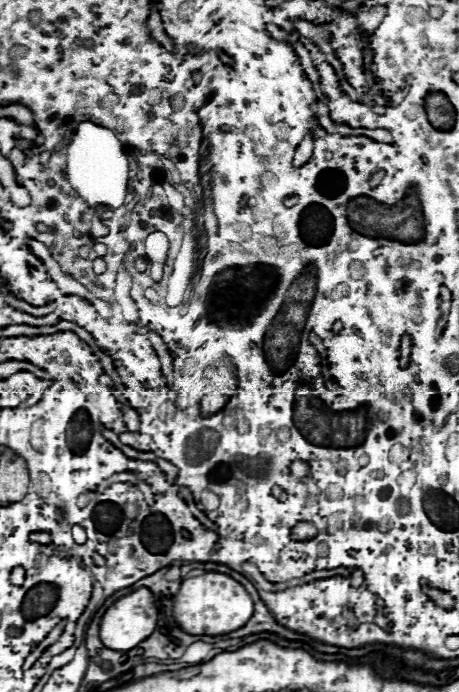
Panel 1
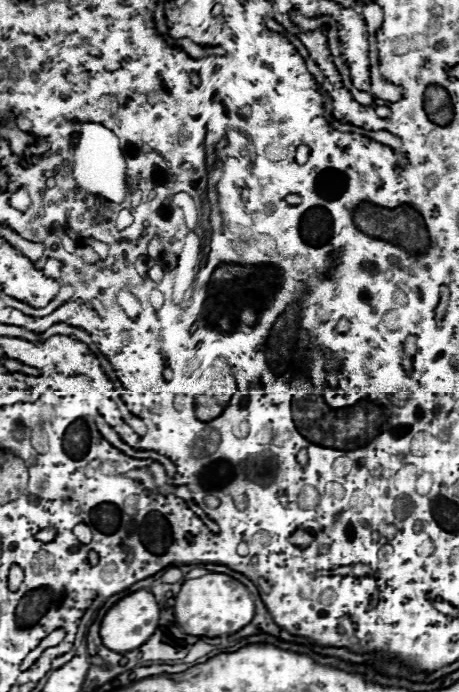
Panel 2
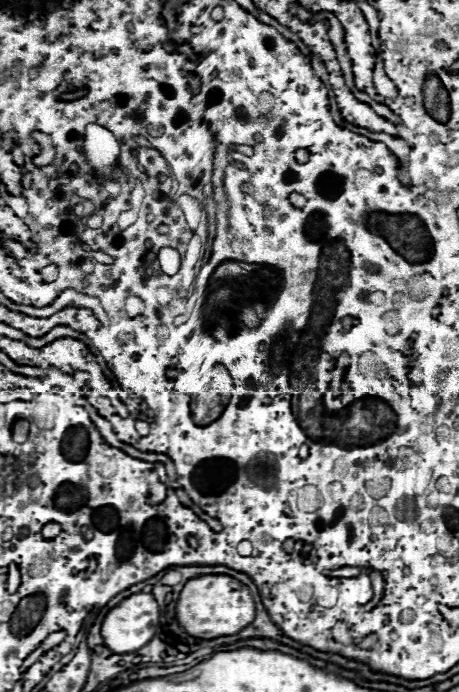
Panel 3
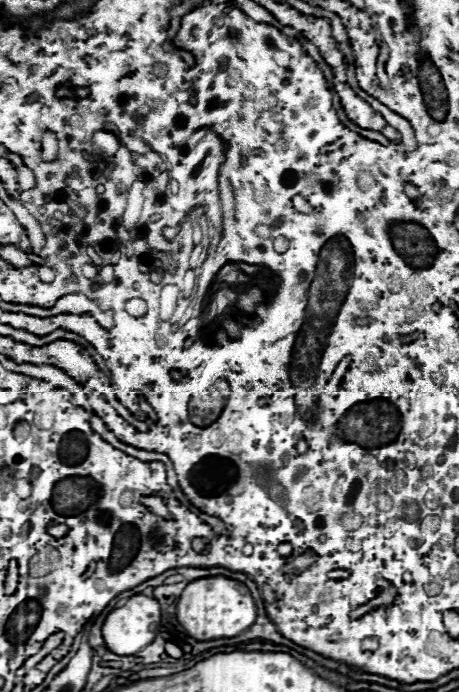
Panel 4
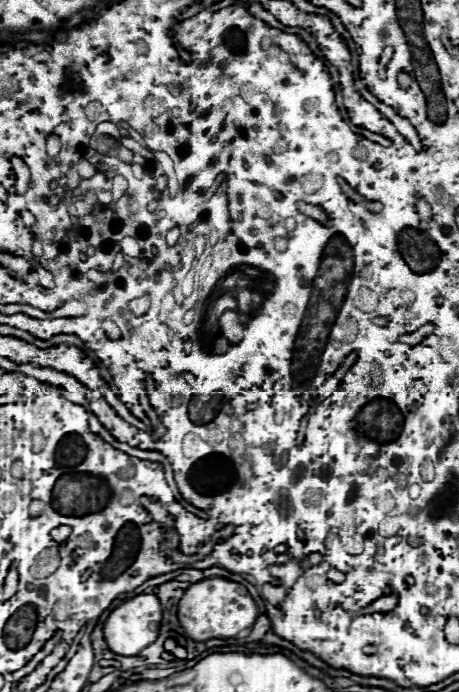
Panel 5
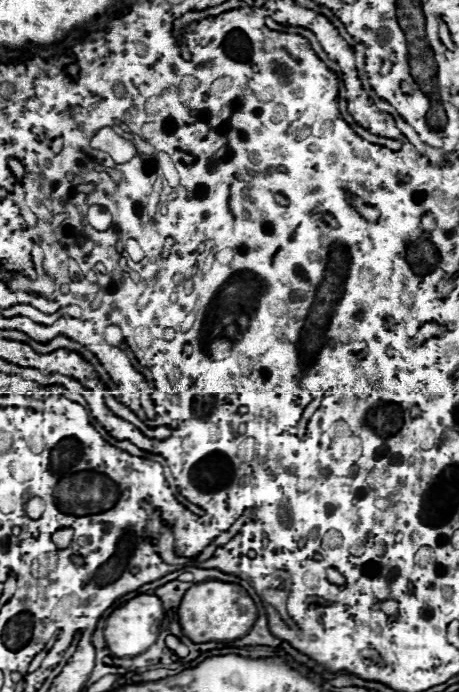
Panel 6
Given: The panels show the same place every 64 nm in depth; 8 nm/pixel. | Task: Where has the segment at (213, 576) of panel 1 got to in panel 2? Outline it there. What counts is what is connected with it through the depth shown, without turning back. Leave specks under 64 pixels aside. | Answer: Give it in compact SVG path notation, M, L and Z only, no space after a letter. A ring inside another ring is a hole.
M206 574L200 578L186 580L182 584L180 594L176 596L174 616L186 634L216 638L216 636L224 636L224 634L234 634L234 632L242 630L246 624L250 624L250 620L254 616L254 602L250 598L248 588L242 582L234 580L232 576Z

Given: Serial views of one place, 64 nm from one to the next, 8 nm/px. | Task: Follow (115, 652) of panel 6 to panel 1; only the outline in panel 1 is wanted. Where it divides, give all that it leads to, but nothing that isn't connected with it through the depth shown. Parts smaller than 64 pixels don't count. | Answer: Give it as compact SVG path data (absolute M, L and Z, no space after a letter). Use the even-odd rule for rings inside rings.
M140 588L120 598L106 610L100 622L100 638L106 648L126 652L126 650L136 648L140 642L144 642L156 630L156 622L158 622L158 608L154 604L154 596L148 588Z

